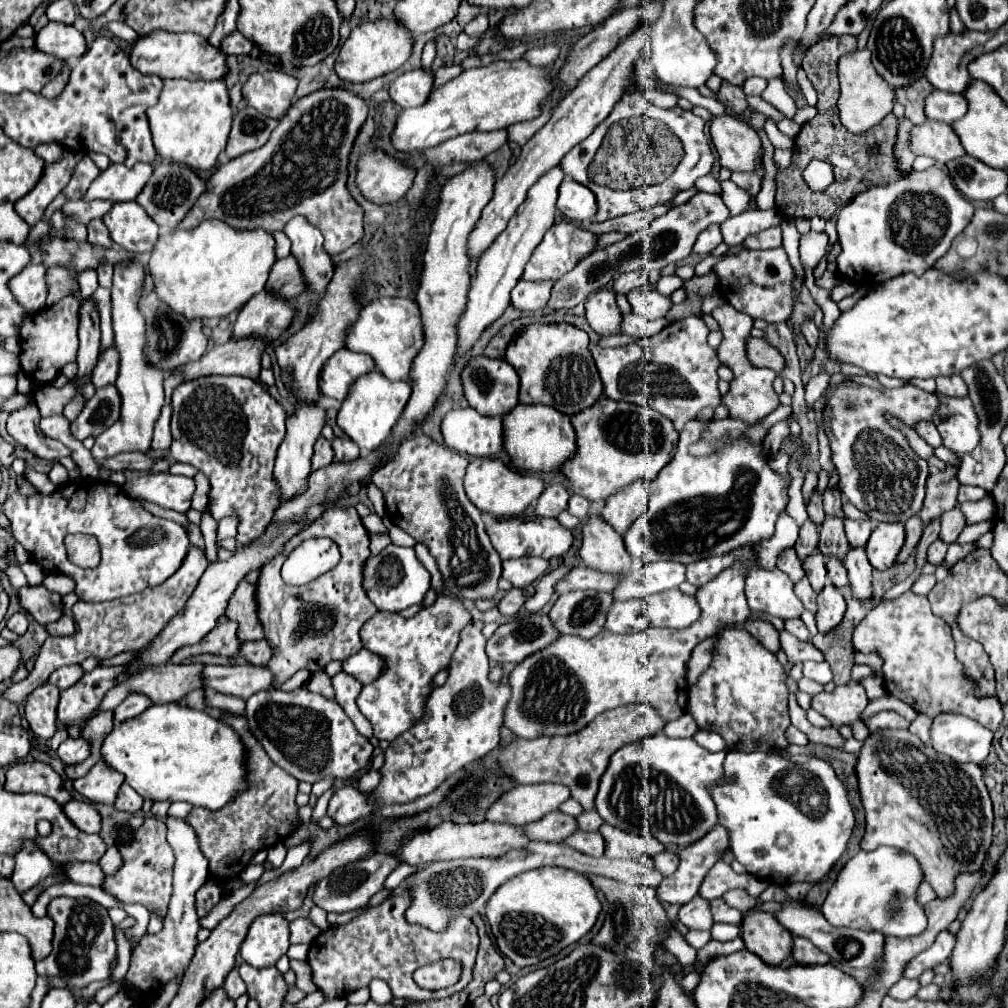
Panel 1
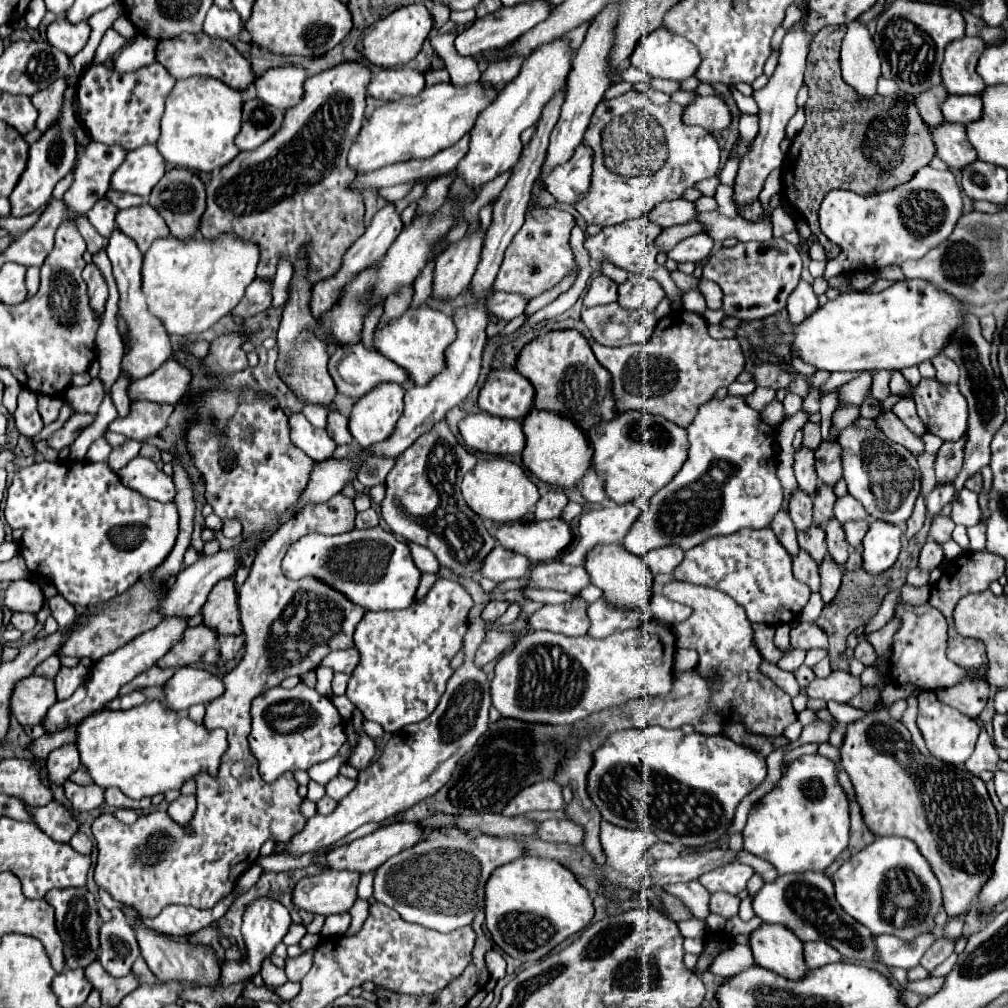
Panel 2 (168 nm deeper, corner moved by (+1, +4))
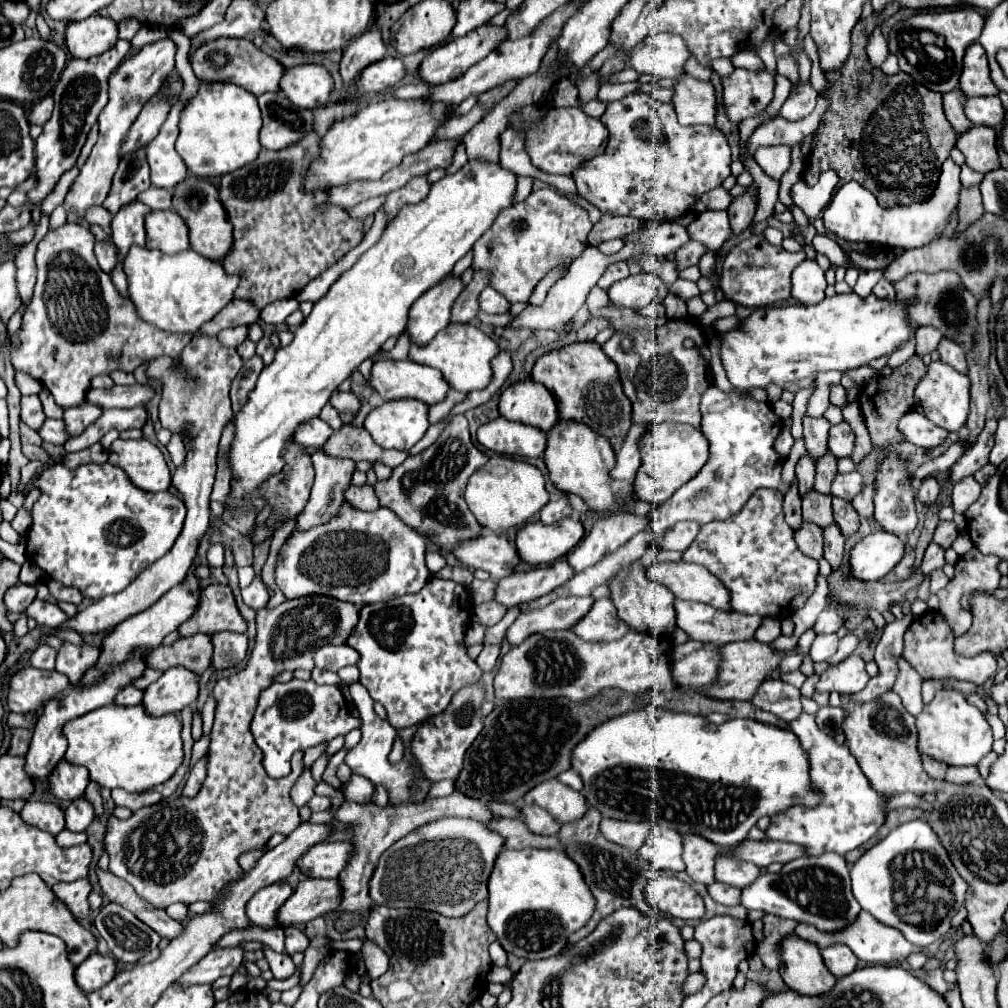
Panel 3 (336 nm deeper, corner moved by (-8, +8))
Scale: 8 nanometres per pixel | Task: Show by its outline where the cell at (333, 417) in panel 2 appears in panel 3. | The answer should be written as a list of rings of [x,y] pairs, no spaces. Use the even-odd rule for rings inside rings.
[[[339,390],[333,392],[329,404],[331,404],[333,408],[337,408],[337,412],[341,414],[341,420],[343,420],[345,424],[349,424],[349,422],[355,418],[355,414],[357,414],[357,410],[359,410],[359,406],[361,406],[359,398],[357,398],[353,392],[339,392]]]

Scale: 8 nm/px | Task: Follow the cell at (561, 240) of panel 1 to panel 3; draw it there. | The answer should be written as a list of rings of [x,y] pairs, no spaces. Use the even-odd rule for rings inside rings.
[[[551,188],[531,192],[523,202],[505,208],[493,228],[473,244],[473,272],[489,274],[489,288],[501,292],[511,304],[527,302],[537,282],[557,264],[571,264],[585,248],[591,230],[587,210]]]

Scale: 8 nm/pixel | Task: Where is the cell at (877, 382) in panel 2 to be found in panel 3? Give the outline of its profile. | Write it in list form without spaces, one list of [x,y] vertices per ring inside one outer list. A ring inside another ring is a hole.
[[[921,326],[917,330],[917,354],[919,356],[925,356],[925,354],[931,354],[933,350],[937,350],[937,344],[941,340],[941,332],[937,332],[935,328],[931,326]]]

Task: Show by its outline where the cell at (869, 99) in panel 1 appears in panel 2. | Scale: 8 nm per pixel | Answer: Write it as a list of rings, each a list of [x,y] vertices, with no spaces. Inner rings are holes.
[[[850,22],[842,40],[840,54],[842,78],[856,90],[860,98],[872,98],[876,94],[876,82],[880,78],[880,58],[868,28],[860,22]]]

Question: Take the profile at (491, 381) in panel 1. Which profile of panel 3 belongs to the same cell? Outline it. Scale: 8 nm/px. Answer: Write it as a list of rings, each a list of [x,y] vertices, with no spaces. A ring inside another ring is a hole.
[[[525,380],[503,390],[499,400],[499,412],[503,418],[535,426],[549,432],[557,424],[557,402],[553,394],[535,380]]]

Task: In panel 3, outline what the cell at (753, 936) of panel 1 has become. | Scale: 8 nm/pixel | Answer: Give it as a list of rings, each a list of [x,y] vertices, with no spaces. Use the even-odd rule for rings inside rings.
[[[791,934],[787,936],[783,942],[781,942],[781,976],[785,980],[785,984],[791,988],[791,990],[797,990],[801,992],[801,996],[815,996],[815,994],[825,994],[825,992],[831,992],[833,986],[835,986],[835,976],[825,968],[823,960],[821,960],[821,952],[817,946],[813,946],[813,942],[809,940],[803,940],[799,938],[797,934]]]

